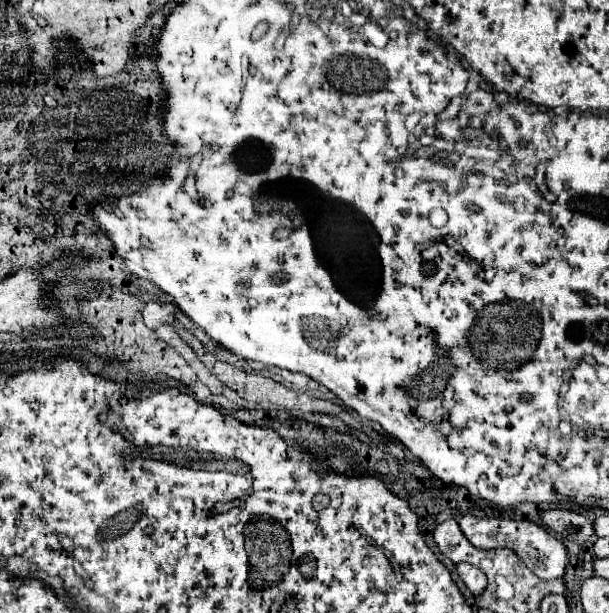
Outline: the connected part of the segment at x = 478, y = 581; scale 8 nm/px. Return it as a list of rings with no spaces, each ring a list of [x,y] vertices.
[[[458,563],[458,565],[456,565],[456,571],[458,571],[462,583],[468,587],[468,591],[470,591],[474,597],[478,597],[478,595],[486,589],[486,585],[488,585],[488,583],[486,583],[486,575],[484,575],[480,569],[476,569],[476,567],[468,565],[468,563]]]

